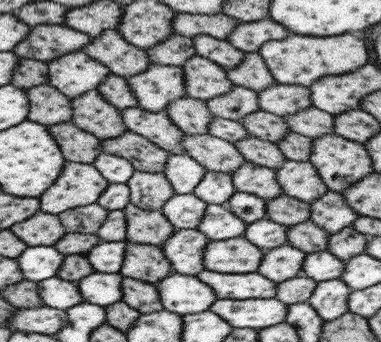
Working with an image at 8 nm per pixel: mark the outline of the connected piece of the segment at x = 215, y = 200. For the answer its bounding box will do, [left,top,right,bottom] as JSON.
[193,171,235,204]

